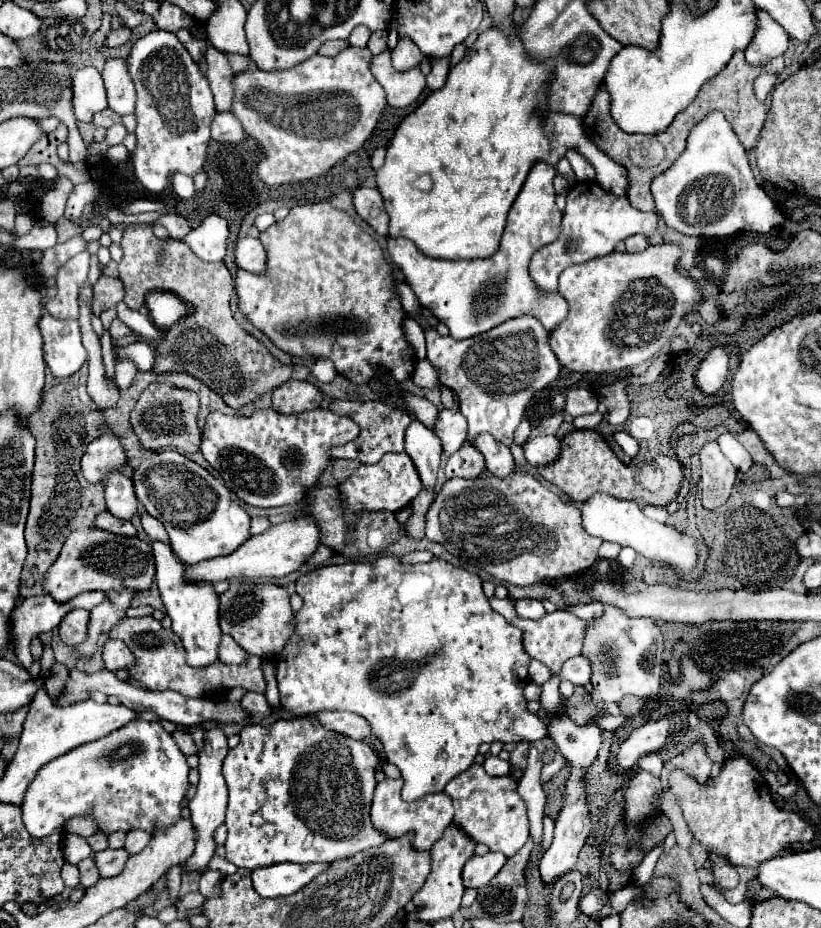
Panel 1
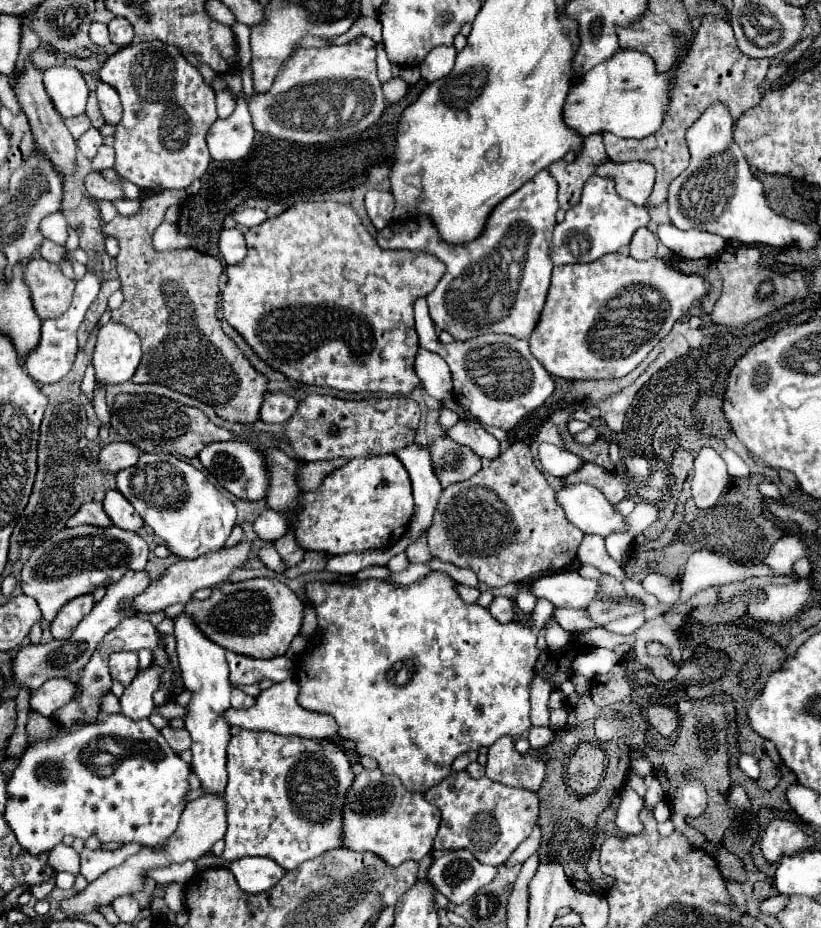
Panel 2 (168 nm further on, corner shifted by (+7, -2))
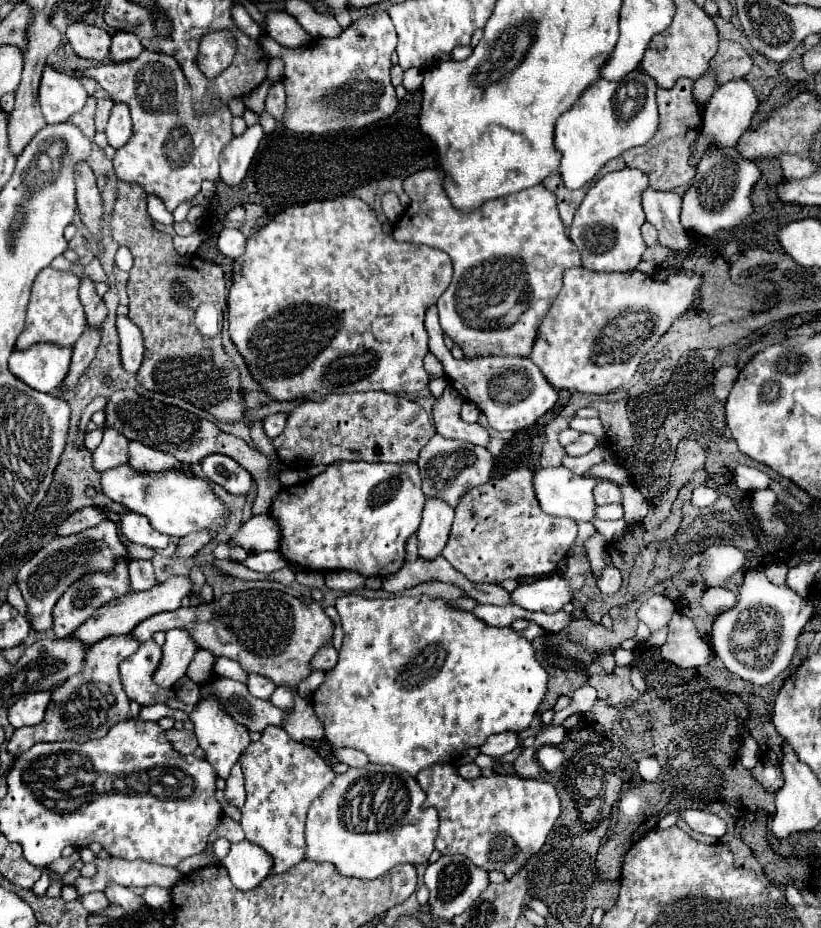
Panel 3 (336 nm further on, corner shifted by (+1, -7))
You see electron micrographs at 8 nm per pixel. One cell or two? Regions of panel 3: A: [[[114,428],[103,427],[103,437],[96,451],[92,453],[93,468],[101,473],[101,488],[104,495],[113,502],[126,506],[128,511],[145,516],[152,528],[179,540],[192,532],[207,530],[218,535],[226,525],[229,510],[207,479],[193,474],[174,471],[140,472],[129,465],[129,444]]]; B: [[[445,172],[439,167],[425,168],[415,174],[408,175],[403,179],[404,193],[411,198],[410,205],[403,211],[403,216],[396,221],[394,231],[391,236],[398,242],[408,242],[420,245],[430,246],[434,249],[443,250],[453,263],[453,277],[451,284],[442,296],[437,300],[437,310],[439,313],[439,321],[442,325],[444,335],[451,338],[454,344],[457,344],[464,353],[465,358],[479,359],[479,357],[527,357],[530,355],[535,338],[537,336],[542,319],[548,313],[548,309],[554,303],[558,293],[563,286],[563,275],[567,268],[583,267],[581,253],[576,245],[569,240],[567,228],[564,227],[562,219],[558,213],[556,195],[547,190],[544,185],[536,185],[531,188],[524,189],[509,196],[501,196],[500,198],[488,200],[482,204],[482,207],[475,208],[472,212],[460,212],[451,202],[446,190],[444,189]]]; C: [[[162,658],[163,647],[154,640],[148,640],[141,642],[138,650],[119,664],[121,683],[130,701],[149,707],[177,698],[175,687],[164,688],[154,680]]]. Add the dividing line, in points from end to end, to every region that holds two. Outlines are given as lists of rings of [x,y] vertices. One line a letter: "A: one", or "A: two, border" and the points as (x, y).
A: two, border (128, 463), (109, 467), (101, 473)
B: one
C: one

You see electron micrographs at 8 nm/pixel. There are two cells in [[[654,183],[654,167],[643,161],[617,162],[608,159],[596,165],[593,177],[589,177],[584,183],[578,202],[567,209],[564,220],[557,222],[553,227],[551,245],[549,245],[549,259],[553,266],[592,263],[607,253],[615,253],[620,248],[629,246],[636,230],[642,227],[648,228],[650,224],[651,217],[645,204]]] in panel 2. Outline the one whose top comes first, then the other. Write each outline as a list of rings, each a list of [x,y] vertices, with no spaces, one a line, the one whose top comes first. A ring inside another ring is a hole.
[[[604,160],[594,168],[593,176],[611,179],[618,196],[634,205],[645,206],[655,183],[655,170],[643,161]]]
[[[593,176],[585,181],[580,199],[565,211],[565,218],[553,227],[549,259],[553,266],[585,264],[607,253],[615,253],[629,243],[636,230],[647,227],[651,217],[646,206],[634,205],[616,193],[611,179]]]

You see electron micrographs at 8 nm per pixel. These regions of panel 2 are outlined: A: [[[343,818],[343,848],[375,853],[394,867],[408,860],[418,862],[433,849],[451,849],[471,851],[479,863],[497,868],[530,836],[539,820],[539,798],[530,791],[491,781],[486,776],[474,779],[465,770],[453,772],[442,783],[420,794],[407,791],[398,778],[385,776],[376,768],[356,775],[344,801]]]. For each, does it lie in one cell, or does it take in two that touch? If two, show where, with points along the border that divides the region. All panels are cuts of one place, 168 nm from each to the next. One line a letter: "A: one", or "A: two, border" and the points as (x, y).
A: two, border (423, 794), (440, 813), (437, 833), (432, 843), (433, 848)

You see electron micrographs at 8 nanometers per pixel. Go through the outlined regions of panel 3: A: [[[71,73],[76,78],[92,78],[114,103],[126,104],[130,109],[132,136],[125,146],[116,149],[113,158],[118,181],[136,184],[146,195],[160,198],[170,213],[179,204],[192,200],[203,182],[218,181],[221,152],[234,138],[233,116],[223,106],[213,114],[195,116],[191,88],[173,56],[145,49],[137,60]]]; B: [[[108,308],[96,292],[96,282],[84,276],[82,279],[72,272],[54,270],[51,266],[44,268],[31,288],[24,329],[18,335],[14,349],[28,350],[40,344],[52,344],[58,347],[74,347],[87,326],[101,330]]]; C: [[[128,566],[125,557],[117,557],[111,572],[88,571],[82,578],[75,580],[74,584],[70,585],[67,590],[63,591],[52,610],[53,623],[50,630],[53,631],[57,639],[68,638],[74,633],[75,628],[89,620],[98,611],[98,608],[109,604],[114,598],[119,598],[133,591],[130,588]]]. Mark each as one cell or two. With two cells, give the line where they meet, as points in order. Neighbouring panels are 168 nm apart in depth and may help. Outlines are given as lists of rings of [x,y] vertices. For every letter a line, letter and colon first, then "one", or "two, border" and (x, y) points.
A: one
B: two, border (80, 279), (78, 281), (77, 293), (87, 325)
C: one

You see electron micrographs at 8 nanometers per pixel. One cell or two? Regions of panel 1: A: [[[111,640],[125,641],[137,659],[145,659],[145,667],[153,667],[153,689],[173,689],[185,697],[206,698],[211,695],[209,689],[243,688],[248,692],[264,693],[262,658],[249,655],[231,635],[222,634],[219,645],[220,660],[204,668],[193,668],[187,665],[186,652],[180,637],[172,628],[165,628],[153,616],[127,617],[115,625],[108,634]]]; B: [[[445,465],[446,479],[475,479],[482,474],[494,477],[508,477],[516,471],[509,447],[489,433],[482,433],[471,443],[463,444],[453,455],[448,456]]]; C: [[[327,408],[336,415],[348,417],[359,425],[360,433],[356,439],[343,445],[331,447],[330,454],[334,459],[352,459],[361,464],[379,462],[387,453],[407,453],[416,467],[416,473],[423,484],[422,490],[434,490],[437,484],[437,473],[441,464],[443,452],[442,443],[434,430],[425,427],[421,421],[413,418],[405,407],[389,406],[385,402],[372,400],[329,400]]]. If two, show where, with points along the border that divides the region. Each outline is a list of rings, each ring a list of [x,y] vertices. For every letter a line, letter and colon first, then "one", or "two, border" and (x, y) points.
A: two, border (250, 656), (242, 664), (227, 664), (219, 660)
B: two, border (470, 443), (482, 455), (487, 472)
C: two, border (413, 418), (404, 433), (404, 451)

